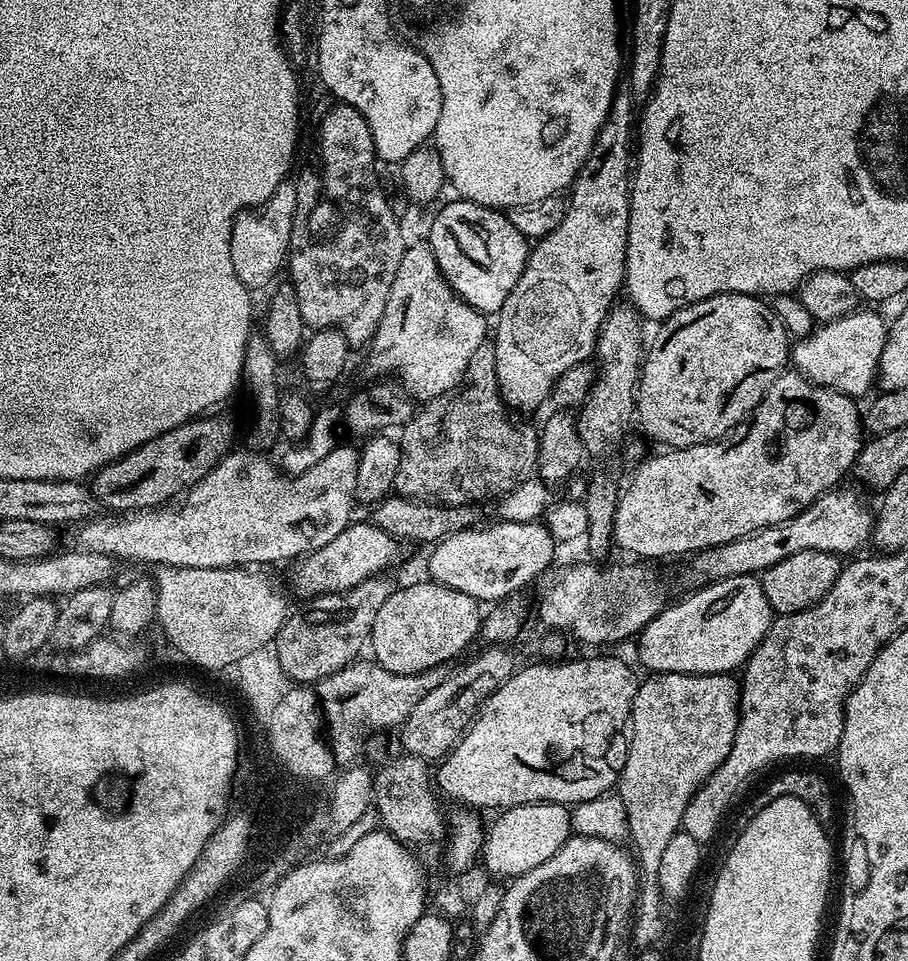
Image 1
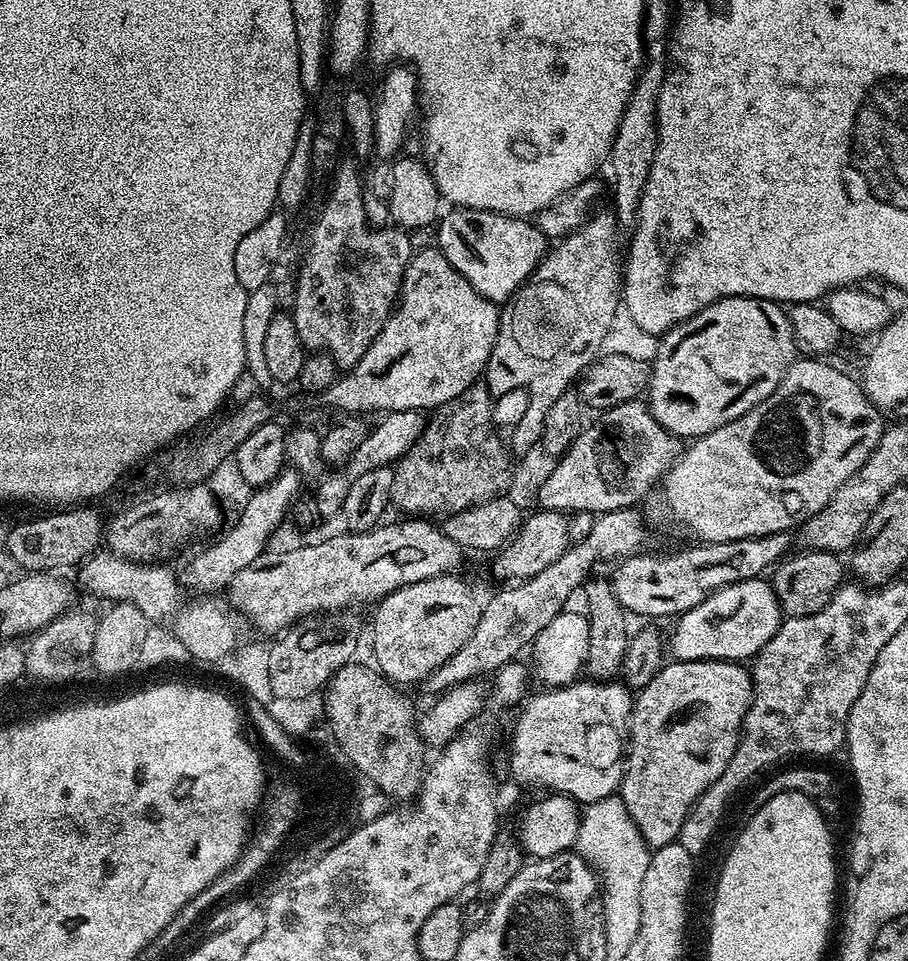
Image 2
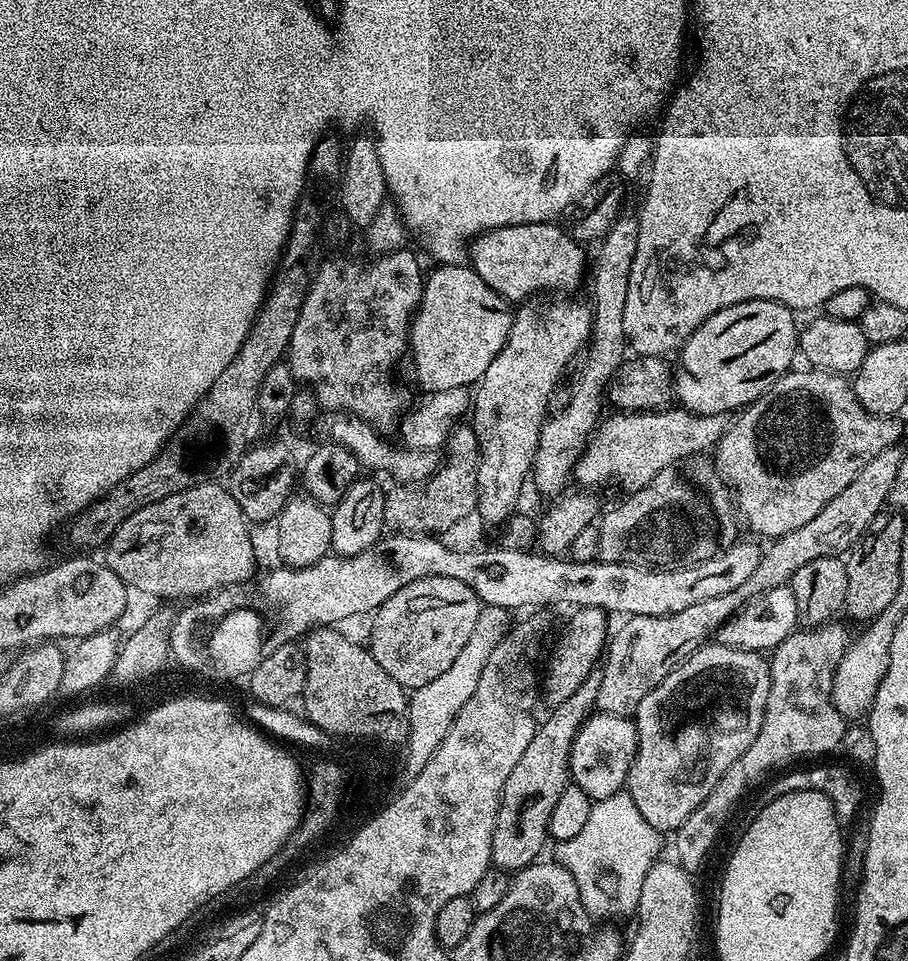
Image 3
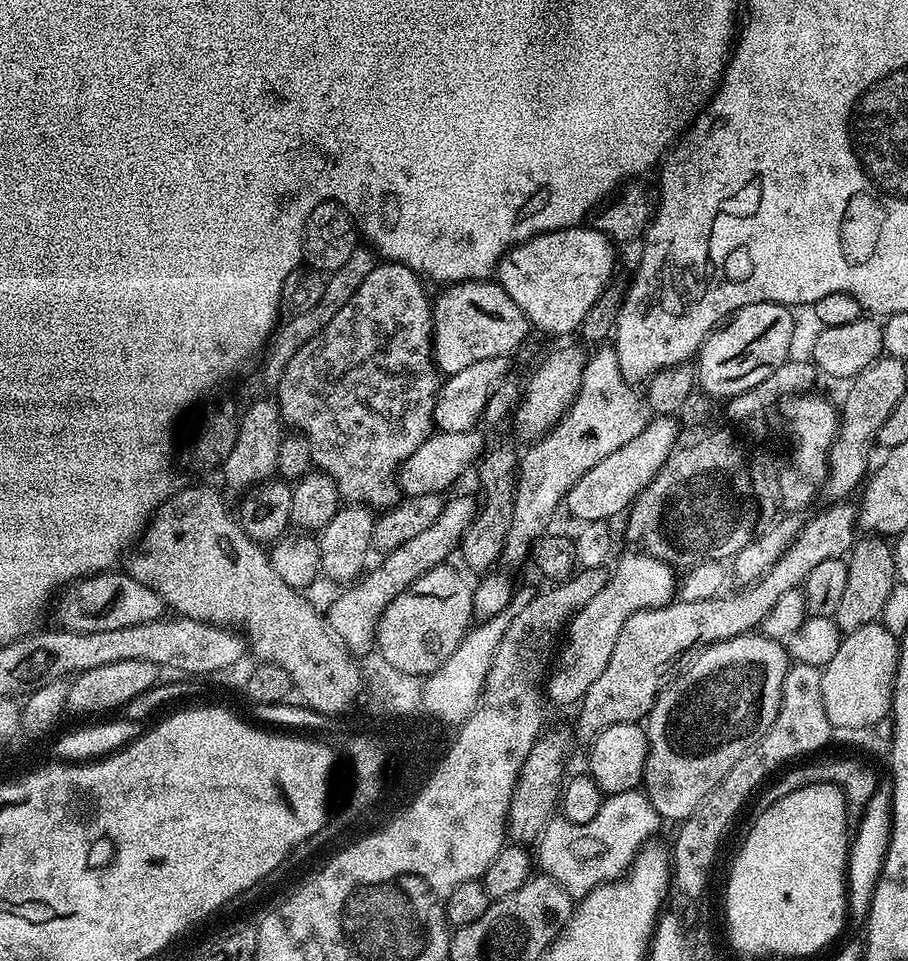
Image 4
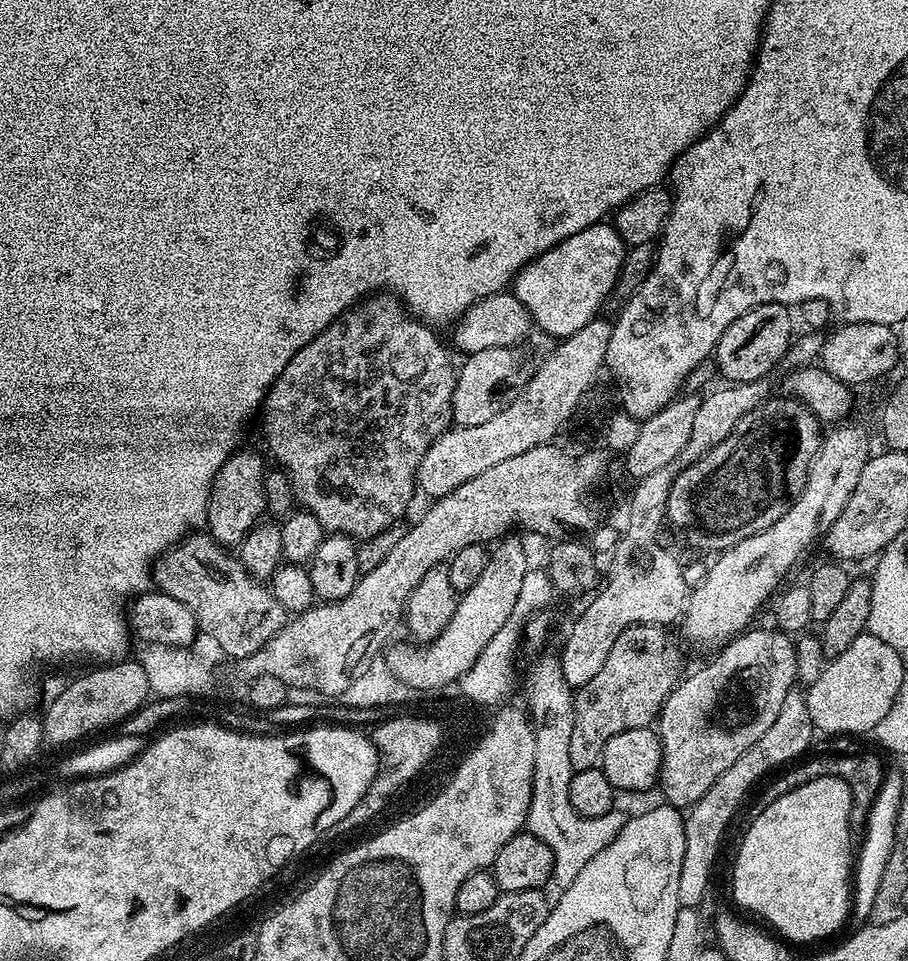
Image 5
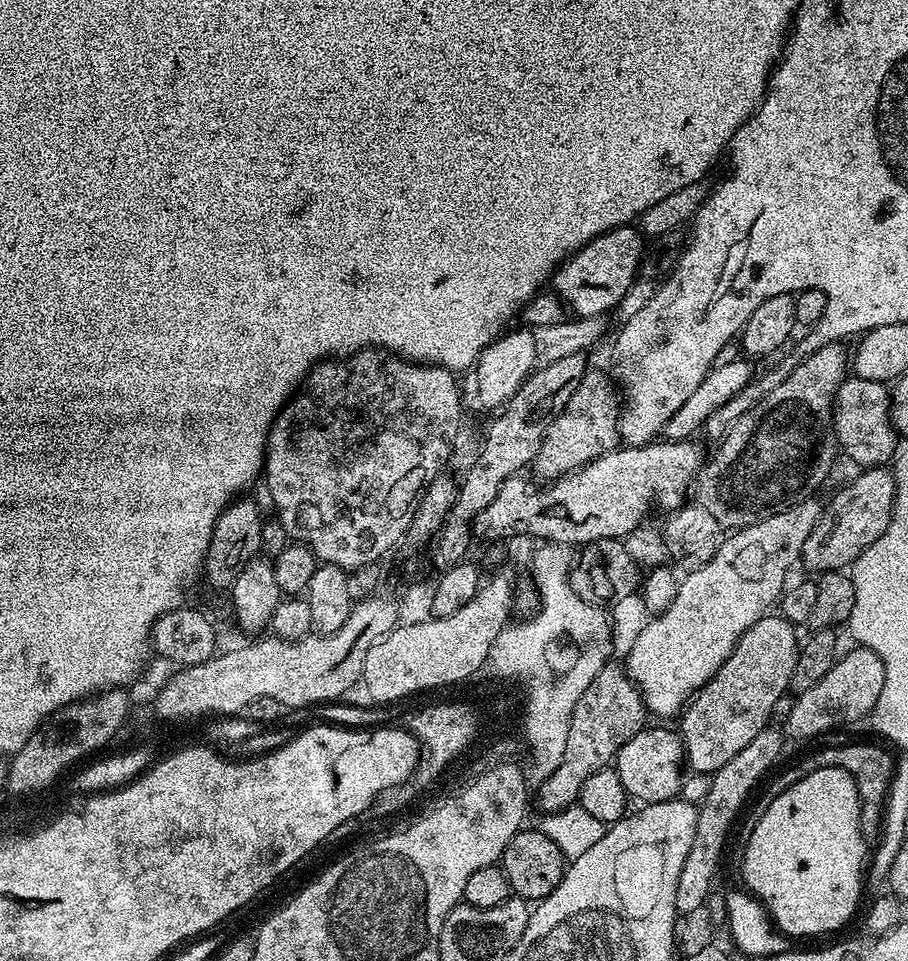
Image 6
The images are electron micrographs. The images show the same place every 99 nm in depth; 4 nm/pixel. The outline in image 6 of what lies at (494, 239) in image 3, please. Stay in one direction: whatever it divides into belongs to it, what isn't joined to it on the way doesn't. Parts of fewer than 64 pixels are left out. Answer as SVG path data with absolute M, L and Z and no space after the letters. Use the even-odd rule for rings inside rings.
M635 227L610 230L569 256L551 277L551 287L577 317L609 313L638 279L645 243L645 237Z

